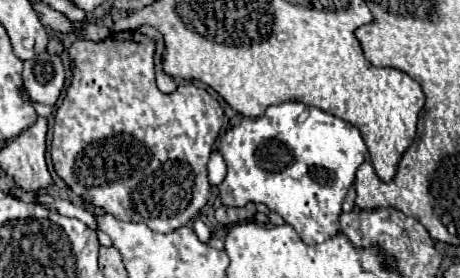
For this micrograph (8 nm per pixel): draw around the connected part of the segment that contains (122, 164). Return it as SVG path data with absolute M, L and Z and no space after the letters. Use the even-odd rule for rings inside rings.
M141 32L111 34L103 42L77 40L69 48L69 58L75 62L73 82L55 114L51 144L57 176L77 196L123 222L143 222L163 234L189 226L211 194L207 162L223 128L219 102L193 84L187 84L185 94L161 94L155 84L155 42Z

